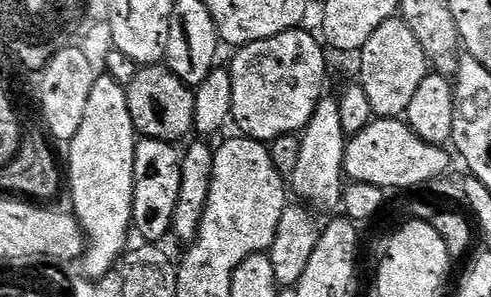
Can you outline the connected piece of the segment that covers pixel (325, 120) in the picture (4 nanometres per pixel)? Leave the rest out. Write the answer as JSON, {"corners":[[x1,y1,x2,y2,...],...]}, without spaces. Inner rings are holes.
{"corners":[[330,95,318,102,316,113,301,134,299,164,290,177,291,190,302,197,301,200,317,214,333,214,343,204,346,144,348,134,343,129,339,100]]}

